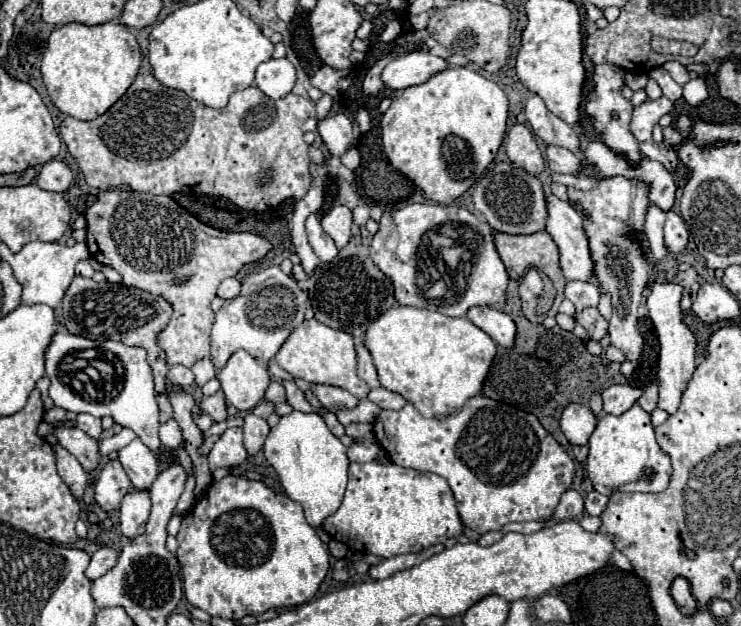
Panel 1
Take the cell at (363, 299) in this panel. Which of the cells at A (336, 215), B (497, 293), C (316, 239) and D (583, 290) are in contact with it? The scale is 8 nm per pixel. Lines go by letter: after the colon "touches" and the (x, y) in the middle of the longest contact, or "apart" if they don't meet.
A: touches (347, 243)
B: touches (383, 273)
C: touches (333, 260)
D: apart

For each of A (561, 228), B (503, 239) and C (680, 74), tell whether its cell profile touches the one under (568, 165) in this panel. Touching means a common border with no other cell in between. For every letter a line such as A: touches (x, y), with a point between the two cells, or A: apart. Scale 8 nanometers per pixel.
A: apart
B: apart
C: apart

